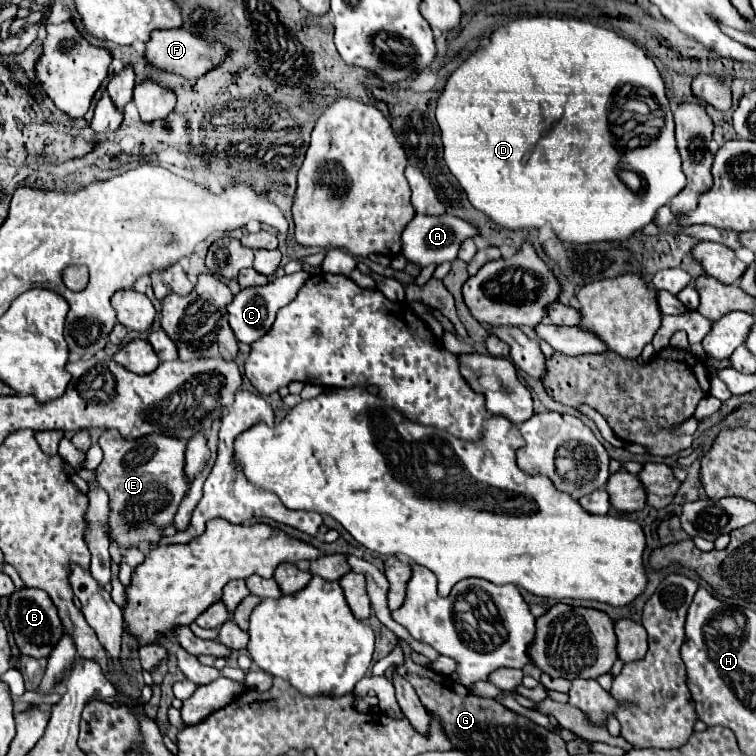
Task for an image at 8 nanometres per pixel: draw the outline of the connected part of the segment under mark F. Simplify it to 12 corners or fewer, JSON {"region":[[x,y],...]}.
{"region":[[184,28],[156,30],[146,60],[184,78],[200,78],[228,56]]}

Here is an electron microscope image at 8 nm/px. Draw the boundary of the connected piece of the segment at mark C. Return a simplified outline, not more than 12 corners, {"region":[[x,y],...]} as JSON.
{"region":[[310,274],[240,290],[228,308],[238,342],[252,344]]}

